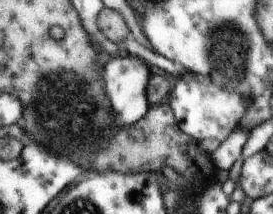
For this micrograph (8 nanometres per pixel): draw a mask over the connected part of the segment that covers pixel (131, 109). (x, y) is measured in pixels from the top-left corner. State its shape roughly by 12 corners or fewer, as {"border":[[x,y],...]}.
{"border":[[136,55],[105,60],[103,89],[117,125],[147,111],[149,69]]}

